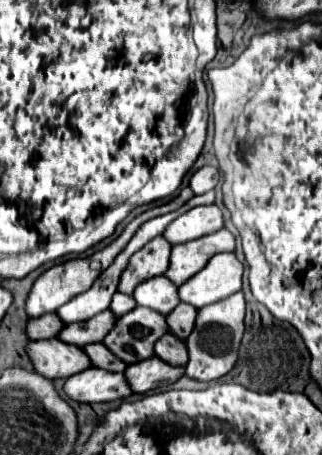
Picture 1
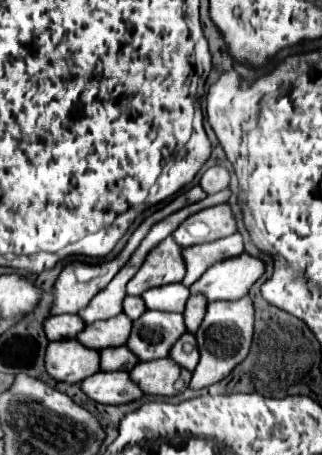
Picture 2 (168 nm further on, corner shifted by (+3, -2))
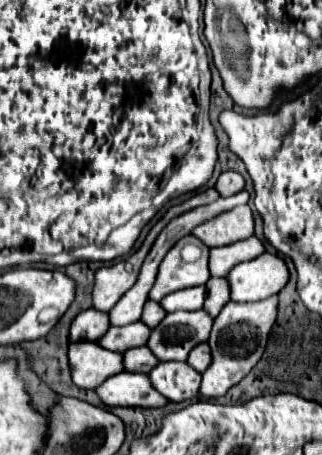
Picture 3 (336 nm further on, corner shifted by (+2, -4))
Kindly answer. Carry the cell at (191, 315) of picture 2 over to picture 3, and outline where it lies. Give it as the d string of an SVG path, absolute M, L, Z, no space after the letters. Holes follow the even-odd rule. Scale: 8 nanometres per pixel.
M211 278L207 282L207 298L203 304L203 310L215 318L217 312L229 302L229 284L225 284L225 278Z

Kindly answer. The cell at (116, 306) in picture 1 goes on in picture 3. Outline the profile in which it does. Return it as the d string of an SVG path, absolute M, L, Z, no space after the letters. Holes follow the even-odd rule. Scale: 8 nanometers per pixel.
M147 300L143 306L143 314L141 314L141 322L147 324L149 328L157 326L161 322L161 318L165 316L165 310L159 304L153 304L153 300Z

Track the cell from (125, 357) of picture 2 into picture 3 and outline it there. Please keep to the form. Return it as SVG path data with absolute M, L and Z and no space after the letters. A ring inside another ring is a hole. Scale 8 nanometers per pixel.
M139 346L139 348L131 348L123 352L123 368L127 372L143 372L147 374L149 368L153 368L157 364L153 352L149 352L147 346Z

